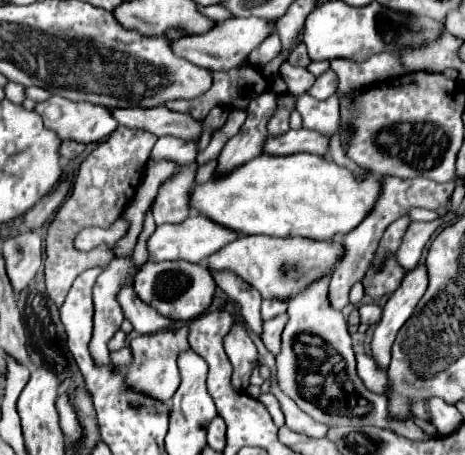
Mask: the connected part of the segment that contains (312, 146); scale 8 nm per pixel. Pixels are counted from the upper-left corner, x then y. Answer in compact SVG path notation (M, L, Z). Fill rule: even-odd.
M290 129L280 137L268 137L264 153L270 155L292 155L292 153L318 153L322 157L330 155L330 137L312 129Z

